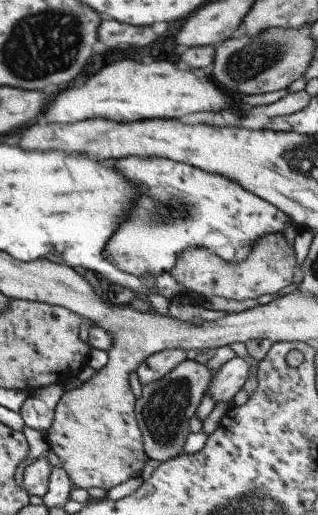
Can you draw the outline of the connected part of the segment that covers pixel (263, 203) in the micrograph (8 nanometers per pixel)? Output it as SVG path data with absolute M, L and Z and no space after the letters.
M135 155L116 160L113 170L121 172L125 178L131 178L131 182L137 186L139 196L136 196L134 206L124 212L122 222L105 243L104 255L105 260L113 266L137 278L171 272L176 268L178 257L185 248L205 248L227 263L241 263L250 256L251 244L255 244L259 238L284 234L288 225L295 224L287 214L279 211L279 208L267 200L253 195L253 192L241 187L239 183L217 173L205 172L183 161L167 157Z

